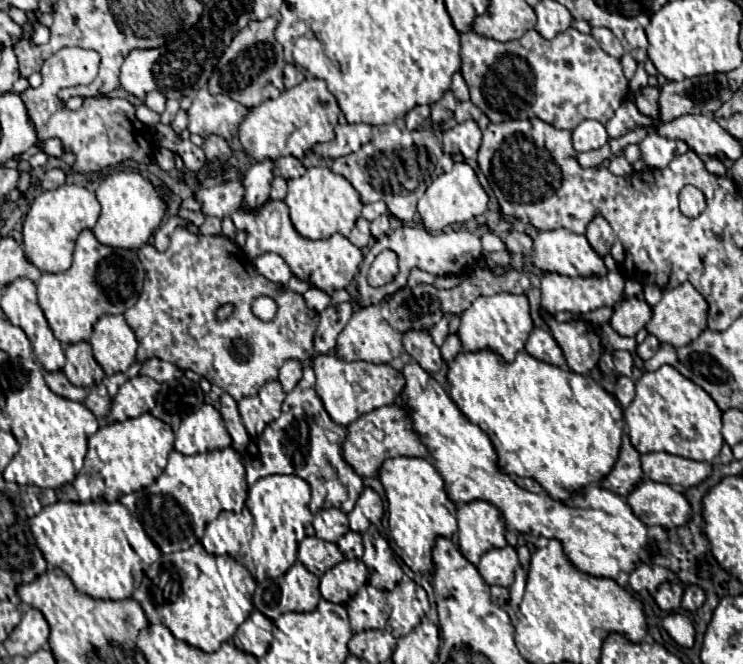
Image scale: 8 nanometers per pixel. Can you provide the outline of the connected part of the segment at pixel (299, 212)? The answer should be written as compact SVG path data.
M328 166L308 168L308 172L302 178L288 180L288 194L284 202L290 208L290 218L294 228L304 238L310 240L324 240L336 232L348 236L356 220L360 218L364 206L360 194L356 194L352 184L346 178L340 178L340 174L334 174Z

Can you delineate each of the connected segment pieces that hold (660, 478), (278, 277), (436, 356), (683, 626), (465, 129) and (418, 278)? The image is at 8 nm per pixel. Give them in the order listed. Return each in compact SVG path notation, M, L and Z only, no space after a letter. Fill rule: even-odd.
M668 452L642 454L640 462L646 478L680 488L690 488L700 484L712 472L712 466L708 462L696 462Z
M262 254L254 260L254 266L264 278L268 278L270 282L282 284L282 286L288 284L288 280L292 278L288 264L278 254Z
M408 330L404 332L404 350L430 374L438 372L444 364L440 356L440 348L432 342L428 330Z
M668 614L664 620L662 620L662 626L666 628L666 632L680 644L680 646L686 646L690 648L694 644L694 628L692 628L692 622L682 616L682 614Z
M467 120L453 128L443 132L442 143L445 153L451 154L453 159L456 155L462 156L464 160L474 160L482 141L482 131L474 120Z
M412 270L412 274L408 276L408 282L406 282L406 286L414 286L414 284L432 284L436 280L436 276L432 276L432 274L428 274L428 272L424 272L424 270Z

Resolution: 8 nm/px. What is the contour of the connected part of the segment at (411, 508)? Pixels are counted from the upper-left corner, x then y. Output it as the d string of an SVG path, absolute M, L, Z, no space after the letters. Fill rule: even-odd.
M388 458L378 470L388 500L390 536L400 548L400 558L414 572L432 572L432 546L436 536L452 538L456 532L456 506L444 492L444 480L424 458Z

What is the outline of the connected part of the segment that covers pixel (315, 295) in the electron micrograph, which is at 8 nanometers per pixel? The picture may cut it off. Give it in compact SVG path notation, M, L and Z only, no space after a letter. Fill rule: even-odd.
M310 286L302 296L304 296L306 304L308 304L312 310L316 310L316 312L322 312L322 310L330 304L330 294L326 294L326 292L322 292L322 290L314 288L314 286Z

